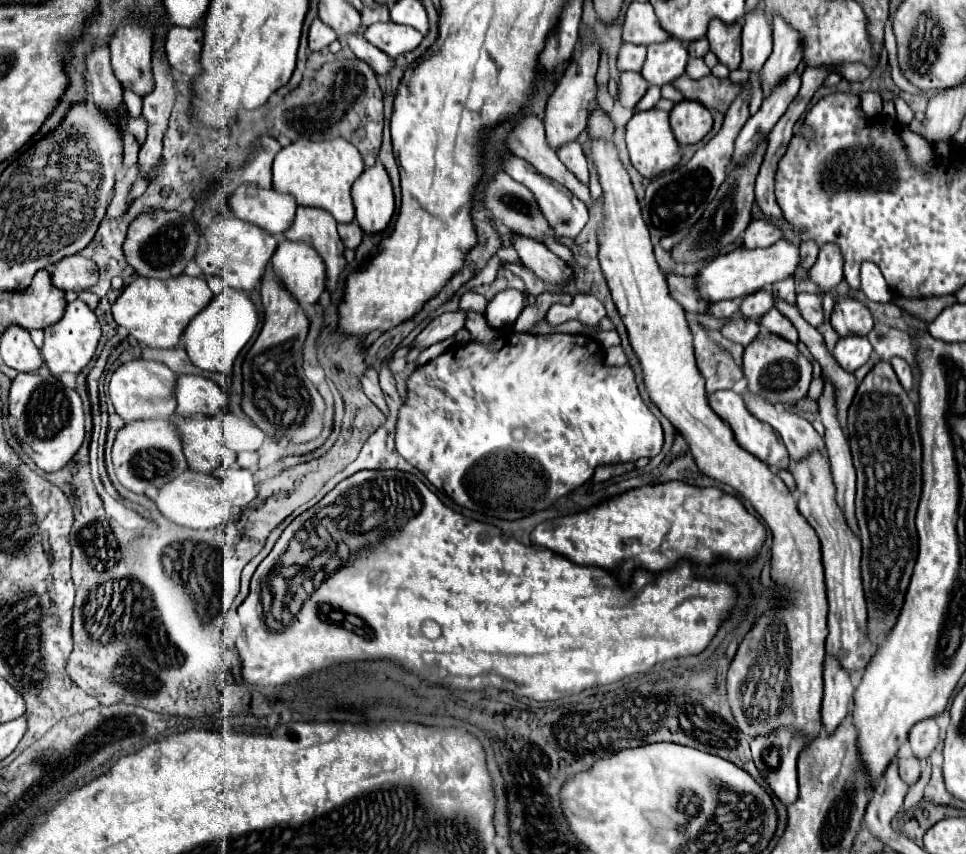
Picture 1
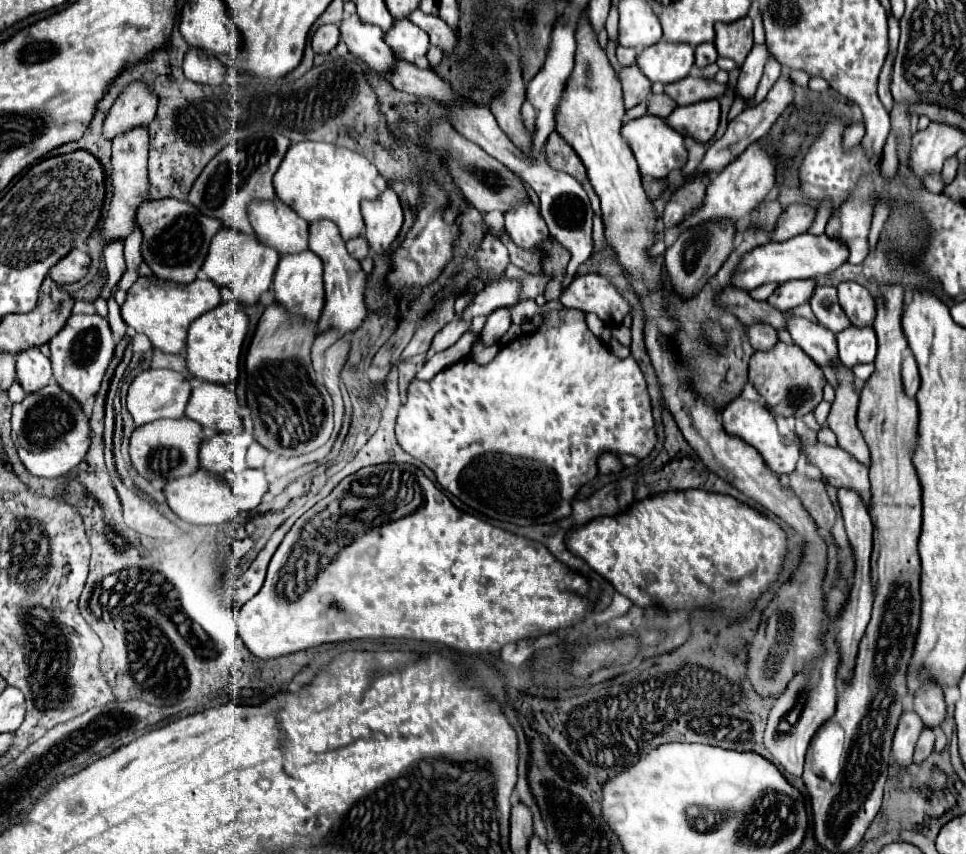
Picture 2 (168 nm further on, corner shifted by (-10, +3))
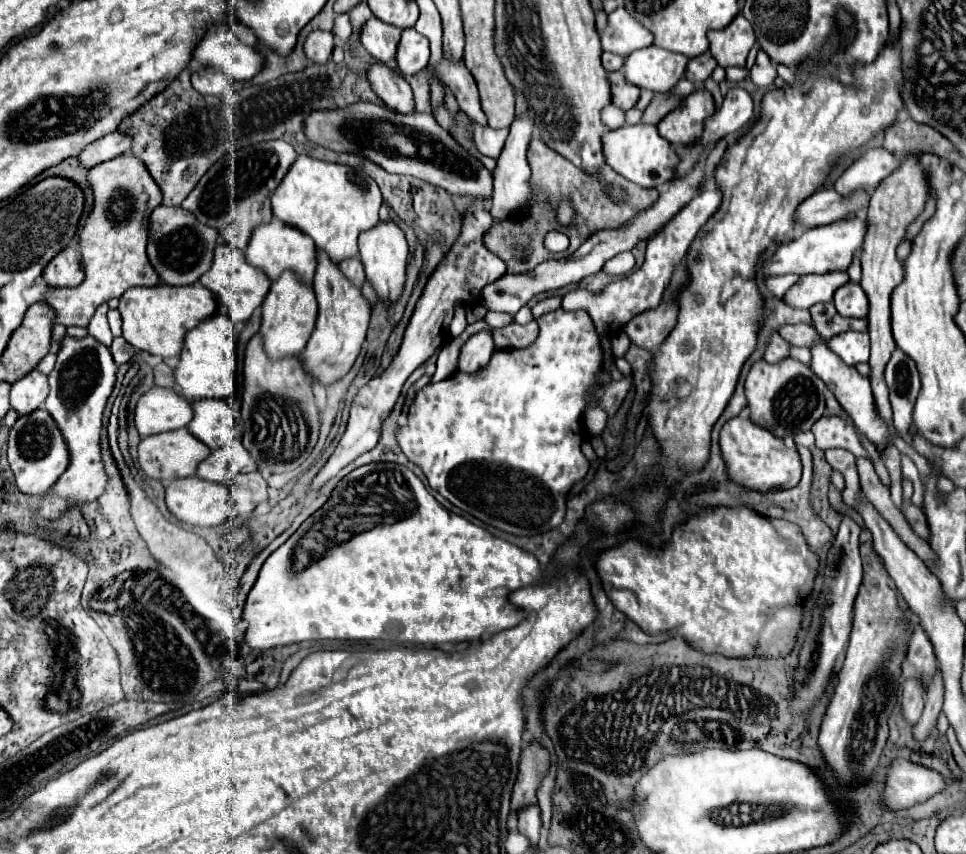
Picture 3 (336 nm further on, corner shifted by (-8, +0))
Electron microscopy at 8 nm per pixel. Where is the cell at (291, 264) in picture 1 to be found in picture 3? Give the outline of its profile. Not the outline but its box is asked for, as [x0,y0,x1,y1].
[260,271,318,359]

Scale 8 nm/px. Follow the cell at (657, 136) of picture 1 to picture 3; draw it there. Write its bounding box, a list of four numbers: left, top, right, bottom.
[602,125,678,187]

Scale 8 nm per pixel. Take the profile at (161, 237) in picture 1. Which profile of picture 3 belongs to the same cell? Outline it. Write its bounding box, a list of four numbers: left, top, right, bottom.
[148,205,218,285]

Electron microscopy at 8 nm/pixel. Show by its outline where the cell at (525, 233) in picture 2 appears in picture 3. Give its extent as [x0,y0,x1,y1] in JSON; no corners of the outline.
[490,111,534,219]

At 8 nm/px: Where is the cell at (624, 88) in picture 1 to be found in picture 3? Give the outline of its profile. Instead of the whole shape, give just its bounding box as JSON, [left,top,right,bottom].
[608,71,640,111]

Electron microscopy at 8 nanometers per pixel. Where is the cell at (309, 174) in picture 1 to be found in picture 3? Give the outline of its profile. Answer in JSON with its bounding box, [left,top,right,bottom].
[272,155,382,263]

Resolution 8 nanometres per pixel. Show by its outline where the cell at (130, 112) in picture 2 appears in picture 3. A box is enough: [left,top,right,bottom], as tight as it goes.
[78,131,132,169]

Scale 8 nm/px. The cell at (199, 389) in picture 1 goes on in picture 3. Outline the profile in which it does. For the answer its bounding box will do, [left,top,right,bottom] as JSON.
[188,399,240,451]

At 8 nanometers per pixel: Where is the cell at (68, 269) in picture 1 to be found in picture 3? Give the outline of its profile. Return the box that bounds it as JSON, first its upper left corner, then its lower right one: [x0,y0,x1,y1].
[42,245,84,287]

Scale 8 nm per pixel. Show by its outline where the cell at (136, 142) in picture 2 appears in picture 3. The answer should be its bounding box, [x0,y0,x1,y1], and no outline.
[42,153,162,327]

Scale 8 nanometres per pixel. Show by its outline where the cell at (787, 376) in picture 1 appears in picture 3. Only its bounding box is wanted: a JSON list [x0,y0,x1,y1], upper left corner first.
[746,359,826,437]

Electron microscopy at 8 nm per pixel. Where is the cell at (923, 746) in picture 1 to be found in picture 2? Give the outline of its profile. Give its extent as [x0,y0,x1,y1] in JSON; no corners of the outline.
[914,684,946,728]

